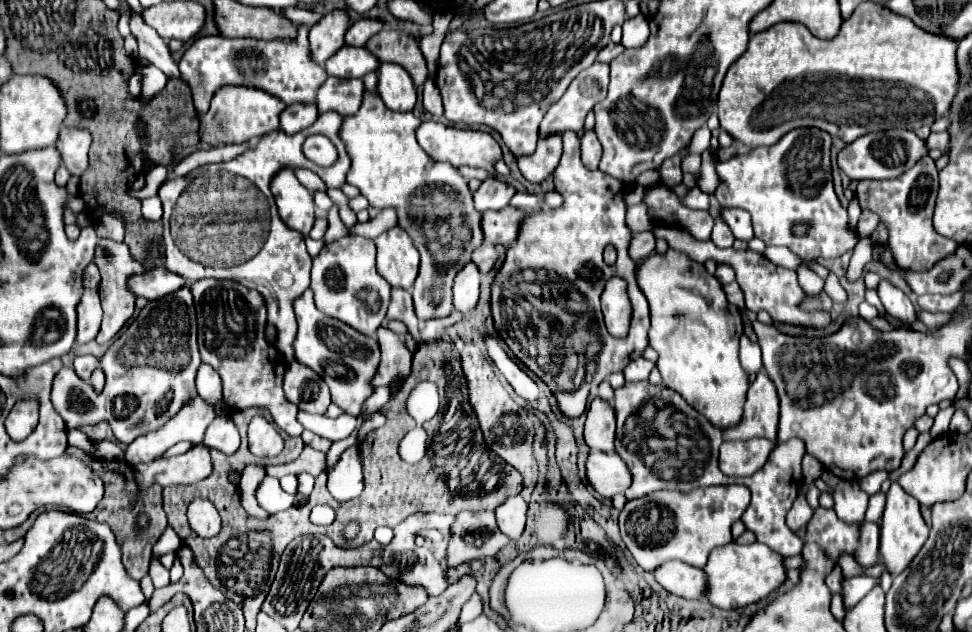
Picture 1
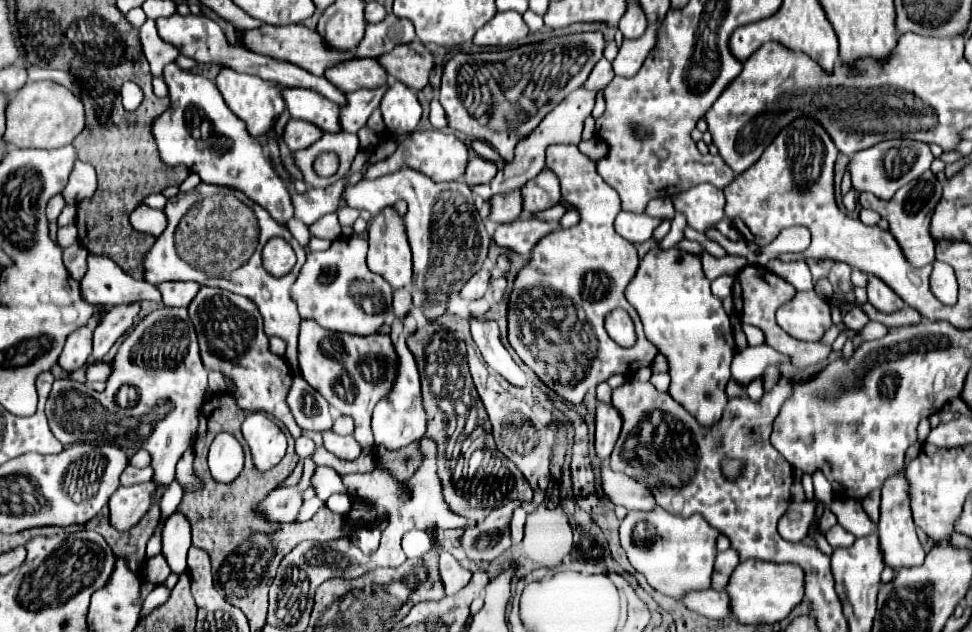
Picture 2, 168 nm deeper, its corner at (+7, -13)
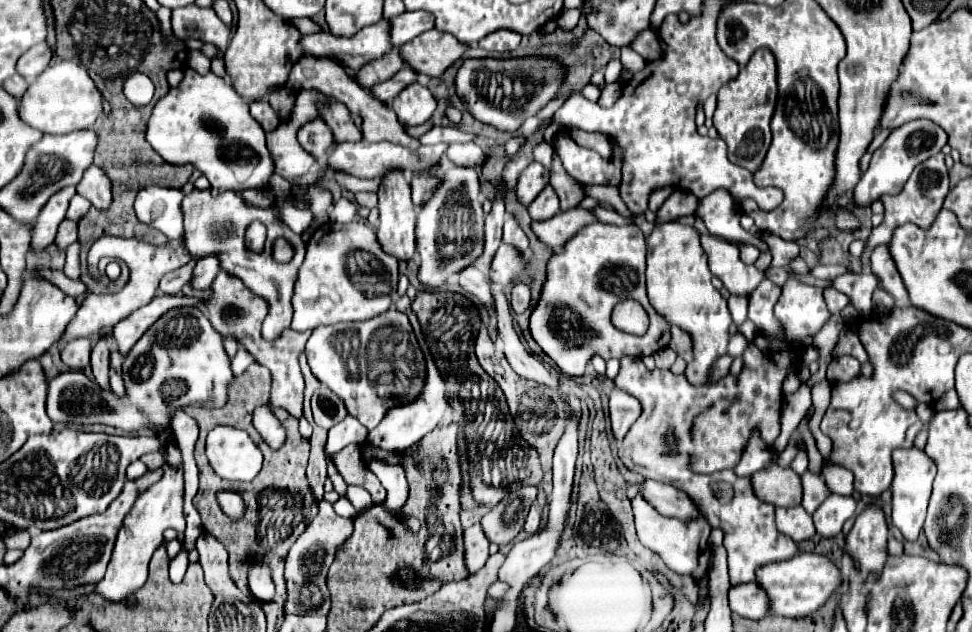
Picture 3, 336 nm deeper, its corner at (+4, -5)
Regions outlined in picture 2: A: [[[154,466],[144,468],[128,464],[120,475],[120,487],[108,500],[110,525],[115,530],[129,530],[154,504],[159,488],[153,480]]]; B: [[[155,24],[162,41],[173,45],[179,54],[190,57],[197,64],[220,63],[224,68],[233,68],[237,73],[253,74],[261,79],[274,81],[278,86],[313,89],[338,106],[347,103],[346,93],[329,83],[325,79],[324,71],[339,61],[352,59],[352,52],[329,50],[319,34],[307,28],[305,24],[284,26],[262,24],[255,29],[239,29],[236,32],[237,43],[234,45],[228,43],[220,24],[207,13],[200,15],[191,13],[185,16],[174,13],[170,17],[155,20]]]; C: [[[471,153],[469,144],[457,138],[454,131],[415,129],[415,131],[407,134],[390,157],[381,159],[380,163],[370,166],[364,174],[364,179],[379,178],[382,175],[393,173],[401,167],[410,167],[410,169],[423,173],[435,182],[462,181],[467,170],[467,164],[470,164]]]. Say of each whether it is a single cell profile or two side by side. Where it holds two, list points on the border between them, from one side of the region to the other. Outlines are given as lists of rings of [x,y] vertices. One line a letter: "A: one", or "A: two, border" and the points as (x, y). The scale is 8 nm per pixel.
A: two, border (152, 479), (136, 483), (120, 486)
B: two, border (236, 44), (241, 44), (267, 56), (288, 60), (310, 72), (323, 76)
C: one

